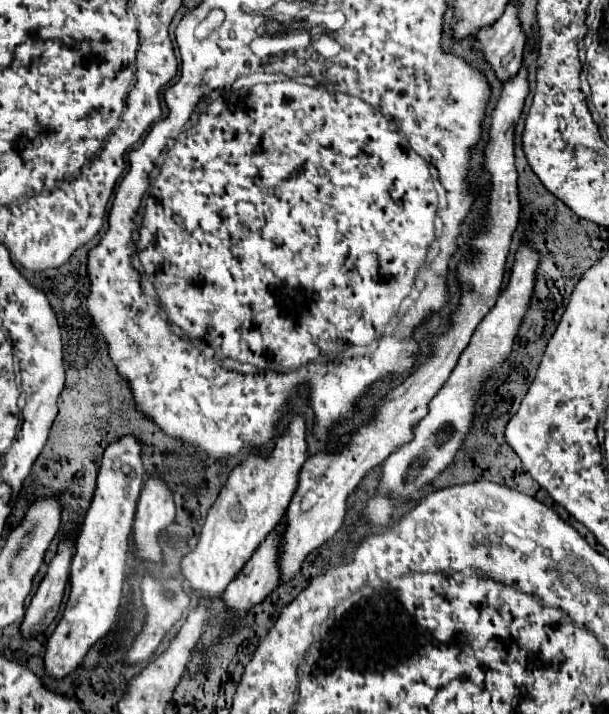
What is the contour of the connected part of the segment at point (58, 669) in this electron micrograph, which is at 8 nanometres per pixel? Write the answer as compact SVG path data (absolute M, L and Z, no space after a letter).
M124 436L110 444L104 452L94 500L76 540L76 556L72 558L70 566L72 594L62 620L46 642L44 670L54 680L62 680L72 674L82 664L86 652L96 644L98 638L110 632L118 618L128 568L128 536L132 534L132 520L142 484L144 468L140 460L140 442L134 436Z

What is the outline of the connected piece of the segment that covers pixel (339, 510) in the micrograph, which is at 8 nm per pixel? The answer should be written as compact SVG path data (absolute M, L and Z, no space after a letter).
M522 64L518 74L506 82L502 96L492 112L490 142L484 150L486 152L484 166L490 172L490 180L492 180L488 216L484 222L484 232L478 232L470 242L474 256L458 266L458 280L464 288L462 304L452 316L452 324L448 332L434 342L432 358L426 364L422 364L414 374L410 374L398 388L392 388L388 392L388 396L382 400L382 404L376 410L374 422L362 426L358 432L350 436L344 436L340 452L316 454L316 456L306 458L298 474L298 488L286 510L286 530L280 534L280 548L278 548L280 586L300 572L306 556L312 550L326 544L342 528L344 516L346 516L346 498L358 486L364 474L368 474L374 466L382 464L390 456L390 452L394 452L394 448L406 444L412 438L412 426L416 424L416 420L420 420L422 414L426 414L428 402L438 392L438 388L448 380L462 350L468 346L474 328L494 306L500 294L500 282L502 282L512 234L518 226L518 216L520 216L520 198L518 198L518 186L516 186L518 172L514 164L514 130L522 114L528 90L530 90L528 88L528 66Z

